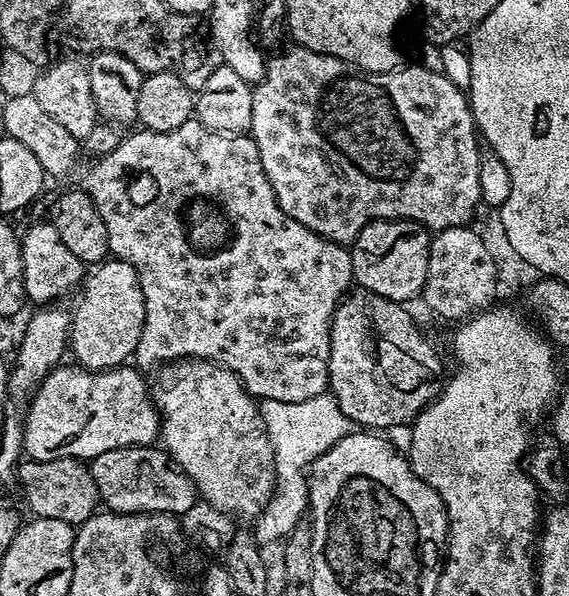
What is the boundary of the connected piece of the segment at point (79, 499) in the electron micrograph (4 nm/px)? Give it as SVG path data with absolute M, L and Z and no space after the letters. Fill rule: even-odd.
M76 458L60 460L23 460L18 463L17 485L22 485L26 506L31 515L48 520L64 520L72 527L88 521L99 509L100 499L92 472L85 461Z

